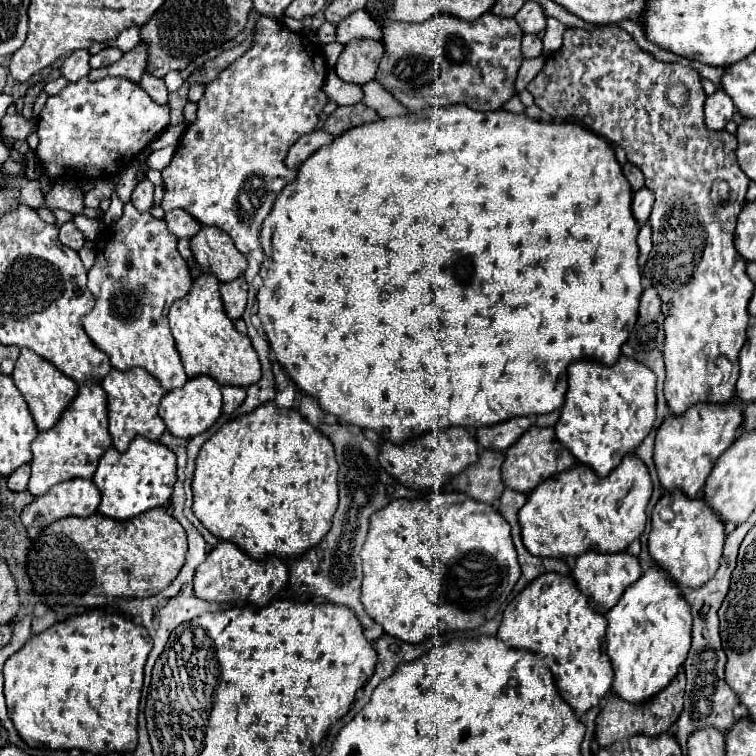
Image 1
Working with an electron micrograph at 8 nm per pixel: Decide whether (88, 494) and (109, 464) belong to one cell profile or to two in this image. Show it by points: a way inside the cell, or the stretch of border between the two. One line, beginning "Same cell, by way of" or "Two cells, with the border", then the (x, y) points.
Two cells, with the border (92, 479), (95, 483), (95, 486), (97, 486), (99, 492), (101, 493), (101, 503), (98, 507), (98, 513)

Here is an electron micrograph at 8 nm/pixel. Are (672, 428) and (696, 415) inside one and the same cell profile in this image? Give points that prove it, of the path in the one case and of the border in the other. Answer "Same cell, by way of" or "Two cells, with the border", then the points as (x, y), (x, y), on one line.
Same cell, by way of (679, 438)

